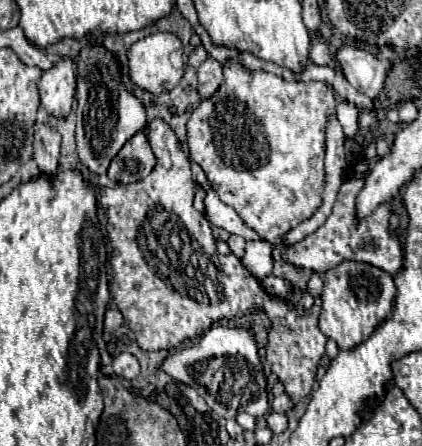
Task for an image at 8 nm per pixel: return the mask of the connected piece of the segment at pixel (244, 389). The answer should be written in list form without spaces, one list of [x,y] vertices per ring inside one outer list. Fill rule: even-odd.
[[[214,324],[200,336],[198,344],[184,346],[168,354],[162,360],[160,370],[172,376],[174,380],[192,386],[206,400],[210,410],[220,418],[234,418],[240,408],[244,408],[244,412],[248,412],[254,418],[264,418],[268,414],[270,404],[266,392],[264,366],[258,356],[254,330],[250,326],[224,328],[220,324]],[[232,362],[234,362],[234,380],[224,380],[224,376],[230,372]]]

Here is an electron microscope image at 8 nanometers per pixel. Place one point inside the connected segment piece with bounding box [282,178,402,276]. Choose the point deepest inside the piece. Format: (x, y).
(340, 238)

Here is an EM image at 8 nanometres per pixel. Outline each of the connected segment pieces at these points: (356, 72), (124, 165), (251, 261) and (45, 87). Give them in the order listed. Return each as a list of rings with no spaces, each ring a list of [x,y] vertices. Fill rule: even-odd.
[[[342,44],[336,52],[346,80],[368,98],[376,98],[384,86],[386,66],[368,50],[354,44]]]
[[[144,132],[130,138],[108,168],[108,178],[120,184],[144,180],[156,168],[156,156]]]
[[[258,240],[258,242],[248,242],[246,244],[246,254],[242,258],[242,264],[246,266],[246,270],[254,276],[254,278],[264,278],[271,274],[273,269],[272,252],[274,246],[266,240]]]
[[[60,58],[50,70],[46,70],[38,82],[42,106],[52,116],[66,116],[70,112],[74,90],[76,90],[76,76],[74,76],[74,62],[72,58]]]

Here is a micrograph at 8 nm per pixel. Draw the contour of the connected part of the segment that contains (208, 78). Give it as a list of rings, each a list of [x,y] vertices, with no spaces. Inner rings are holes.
[[[208,58],[198,68],[198,94],[200,98],[210,98],[222,84],[222,64],[214,58]]]

